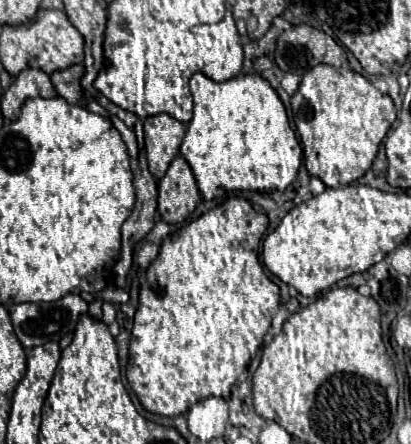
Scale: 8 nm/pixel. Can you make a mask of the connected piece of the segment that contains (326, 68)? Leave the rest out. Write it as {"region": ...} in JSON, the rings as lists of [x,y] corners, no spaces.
{"region":[[[317,64],[311,68],[291,98],[293,122],[303,142],[305,166],[329,188],[339,188],[361,178],[373,164],[381,140],[395,122],[389,94],[379,92],[369,80],[349,68]]]}

